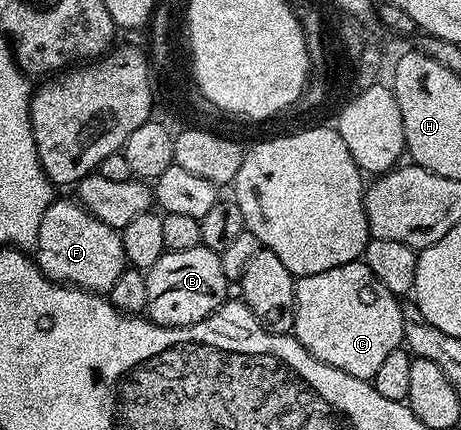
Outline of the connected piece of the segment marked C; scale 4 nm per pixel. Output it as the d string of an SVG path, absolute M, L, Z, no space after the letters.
M364 260L343 261L339 267L319 271L319 275L298 277L296 283L292 336L315 359L369 381L387 355L402 348L402 302L371 275Z

